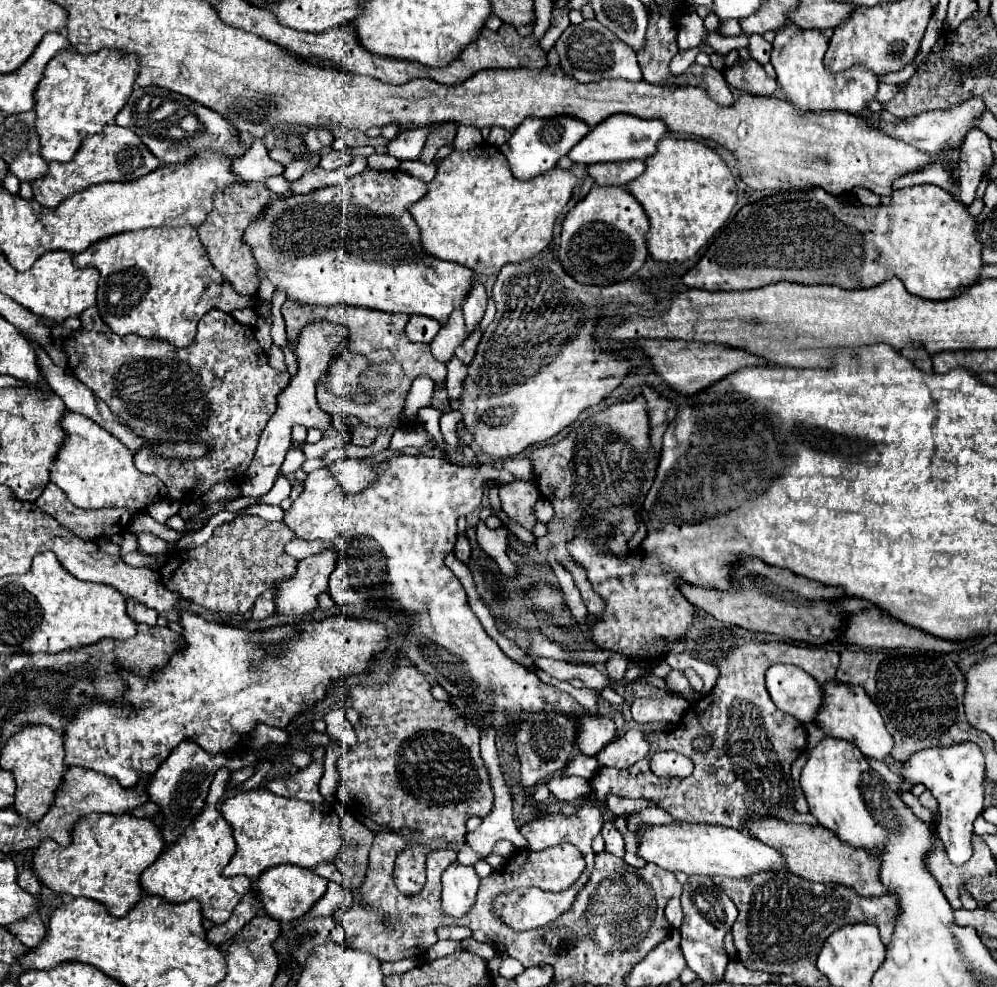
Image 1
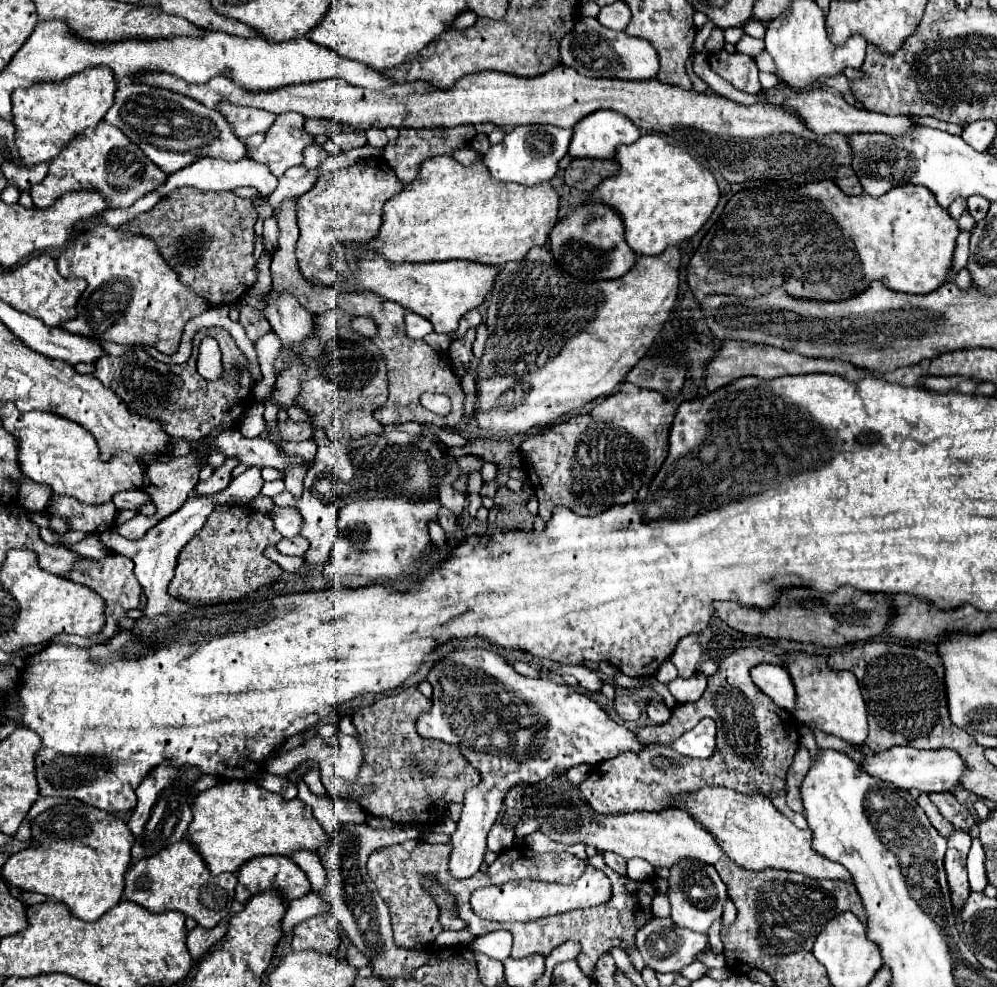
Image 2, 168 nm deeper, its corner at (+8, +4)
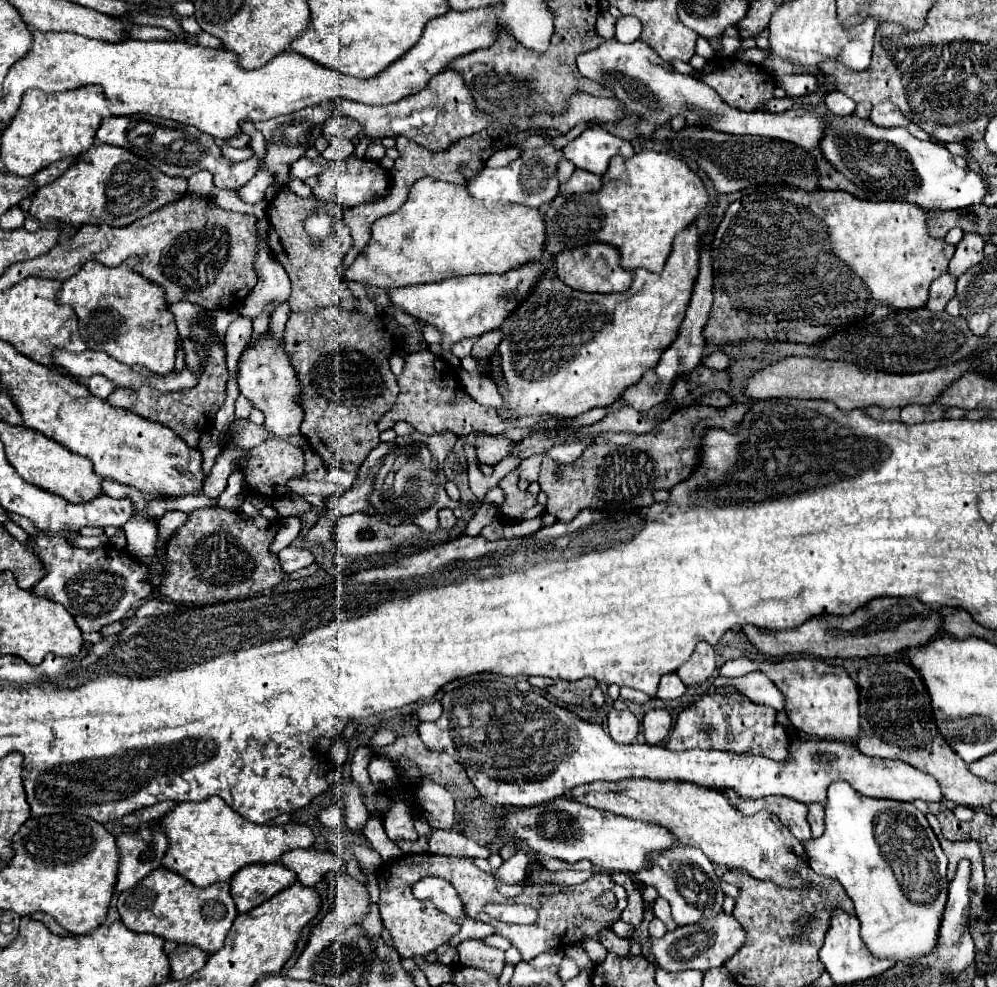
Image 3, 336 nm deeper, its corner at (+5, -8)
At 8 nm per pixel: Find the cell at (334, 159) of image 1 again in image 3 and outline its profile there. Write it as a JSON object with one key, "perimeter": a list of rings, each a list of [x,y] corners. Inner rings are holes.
{"perimeter":[[[322,156],[316,159],[309,159],[308,157],[302,157],[298,159],[296,163],[292,163],[292,169],[290,173],[300,179],[300,181],[306,181],[308,177],[314,177],[320,175],[324,169],[329,166],[329,162]]]}

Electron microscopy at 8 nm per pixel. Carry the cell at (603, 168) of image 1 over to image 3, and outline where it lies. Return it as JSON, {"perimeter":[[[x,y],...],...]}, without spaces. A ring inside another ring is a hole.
{"perimeter":[[[576,169],[570,177],[568,183],[560,185],[560,193],[562,195],[576,195],[576,193],[592,193],[592,191],[600,191],[602,187],[602,177],[600,175],[592,175],[588,171]]]}

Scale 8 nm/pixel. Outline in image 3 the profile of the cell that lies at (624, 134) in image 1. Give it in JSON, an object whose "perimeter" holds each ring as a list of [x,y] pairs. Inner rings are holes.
{"perimeter":[[[600,125],[588,127],[580,137],[568,143],[562,151],[564,151],[564,157],[572,161],[578,169],[584,169],[596,175],[604,175],[614,155],[622,155],[622,157],[634,155],[634,147],[630,141],[608,133]]]}

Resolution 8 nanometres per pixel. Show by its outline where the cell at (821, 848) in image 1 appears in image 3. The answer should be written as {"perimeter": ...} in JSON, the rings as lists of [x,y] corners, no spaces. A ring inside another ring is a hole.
{"perimeter":[[[624,779],[618,783],[586,783],[574,787],[570,797],[630,819],[658,823],[668,827],[680,845],[700,849],[714,865],[726,869],[744,869],[752,877],[772,881],[780,887],[806,887],[808,881],[800,877],[800,865],[808,861],[804,845],[784,827],[776,815],[760,811],[744,817],[734,809],[720,791],[696,787],[692,783],[676,781],[650,781],[650,779]]]}

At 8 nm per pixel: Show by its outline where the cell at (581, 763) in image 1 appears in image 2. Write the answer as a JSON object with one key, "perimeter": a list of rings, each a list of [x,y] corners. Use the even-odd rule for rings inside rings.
{"perimeter":[[[501,821],[495,823],[495,825],[491,827],[491,831],[489,831],[489,851],[501,853],[501,851],[513,847],[513,837],[515,837],[513,829],[503,827]]]}

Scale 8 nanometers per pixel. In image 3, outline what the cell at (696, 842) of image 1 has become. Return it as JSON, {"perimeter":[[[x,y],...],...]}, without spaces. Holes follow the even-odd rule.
{"perimeter":[[[556,797],[548,803],[540,803],[536,807],[506,815],[498,835],[506,839],[512,839],[516,835],[534,851],[554,859],[562,859],[568,863],[588,859],[594,867],[602,871],[622,871],[632,875],[648,871],[650,853],[664,853],[678,845],[678,839],[662,825],[650,825],[638,819],[620,817],[564,797]]]}

